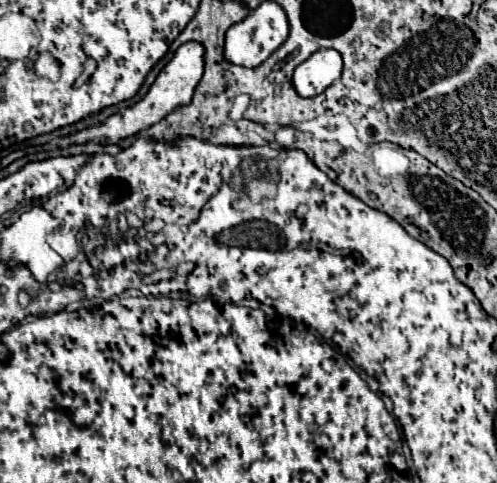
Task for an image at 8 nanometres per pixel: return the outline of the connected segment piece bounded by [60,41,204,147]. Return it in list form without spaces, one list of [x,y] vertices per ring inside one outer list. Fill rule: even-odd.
[[[194,41],[180,45],[178,51],[174,53],[174,57],[168,61],[168,65],[158,73],[158,77],[152,83],[150,91],[136,105],[128,107],[124,111],[124,115],[122,113],[116,113],[116,115],[108,117],[98,127],[90,127],[90,129],[84,129],[80,133],[74,133],[74,135],[68,135],[68,137],[60,139],[60,147],[66,147],[66,145],[82,145],[82,143],[88,143],[88,141],[96,141],[100,145],[114,145],[120,139],[134,137],[142,129],[146,129],[146,127],[158,123],[160,119],[164,119],[176,107],[188,105],[190,99],[192,99],[194,87],[202,79],[202,73],[204,73],[204,49],[202,49],[202,45],[198,45]]]

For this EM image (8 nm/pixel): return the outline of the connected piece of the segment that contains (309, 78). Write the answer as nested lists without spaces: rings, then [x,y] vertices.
[[[320,49],[294,69],[292,85],[300,97],[324,93],[342,73],[342,57],[334,49]]]

